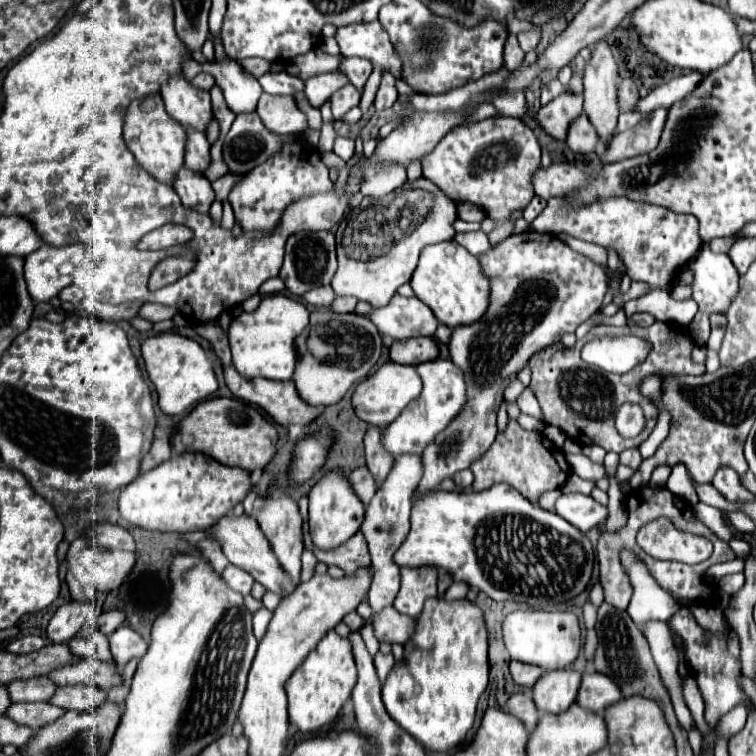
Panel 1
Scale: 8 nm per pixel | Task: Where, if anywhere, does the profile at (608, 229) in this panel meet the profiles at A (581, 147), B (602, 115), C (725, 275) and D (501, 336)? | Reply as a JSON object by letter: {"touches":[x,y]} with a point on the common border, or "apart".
{"A":"apart","B":"apart","C":{"touches":[695,255]},"D":{"touches":[542,232]}}

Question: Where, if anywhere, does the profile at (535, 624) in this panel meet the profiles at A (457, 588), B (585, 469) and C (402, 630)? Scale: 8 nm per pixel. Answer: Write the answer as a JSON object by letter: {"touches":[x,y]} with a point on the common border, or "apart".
{"A":"apart","B":"apart","C":"apart"}

